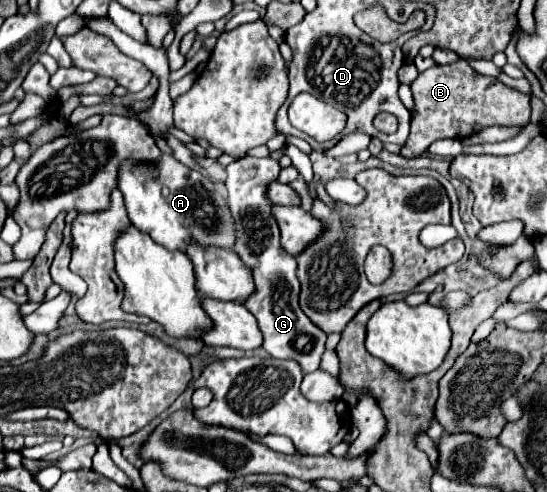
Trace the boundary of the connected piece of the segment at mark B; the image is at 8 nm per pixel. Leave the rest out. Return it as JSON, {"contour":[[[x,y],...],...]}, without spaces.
{"contour":[[[463,59],[453,65],[435,65],[417,75],[411,83],[413,89],[413,113],[411,135],[407,147],[401,147],[401,155],[415,157],[427,147],[445,137],[471,137],[489,125],[527,125],[531,117],[531,97],[513,87],[503,85],[495,77],[475,73]]]}

